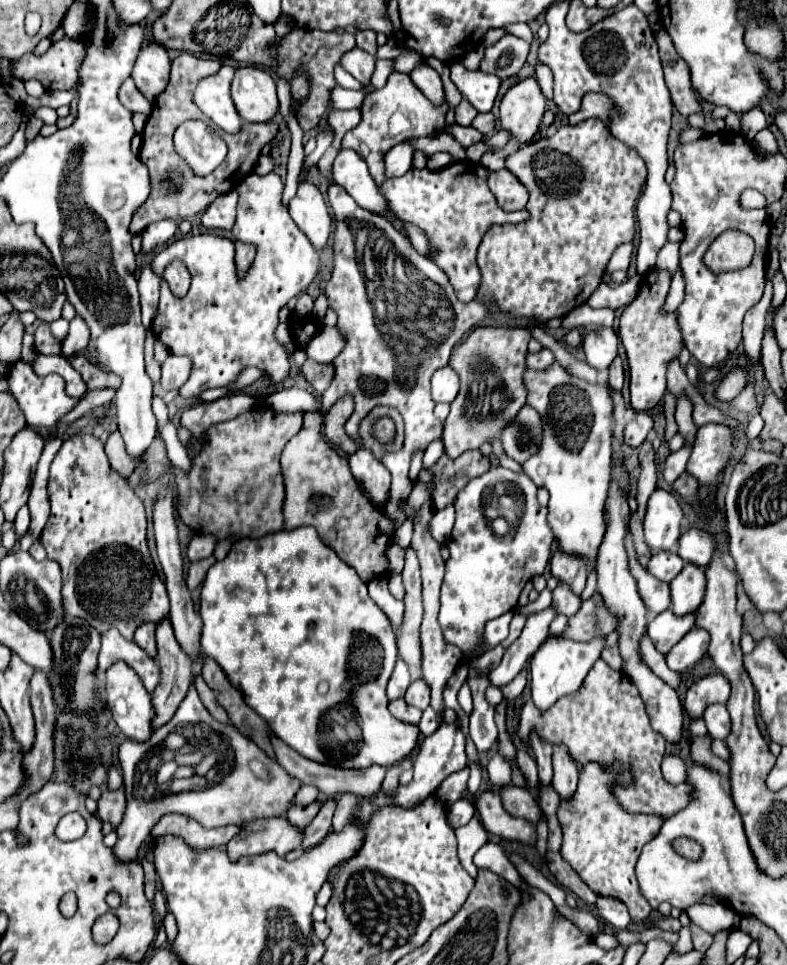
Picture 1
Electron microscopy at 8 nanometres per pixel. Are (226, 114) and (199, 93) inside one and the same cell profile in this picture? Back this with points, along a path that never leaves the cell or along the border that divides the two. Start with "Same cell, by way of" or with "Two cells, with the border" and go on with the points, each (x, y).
Same cell, by way of (214, 106)

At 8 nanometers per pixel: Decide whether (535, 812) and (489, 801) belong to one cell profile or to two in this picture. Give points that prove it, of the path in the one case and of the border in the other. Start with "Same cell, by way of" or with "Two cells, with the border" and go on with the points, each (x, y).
Two cells, with the border (498, 790), (504, 808), (513, 817), (525, 818), (530, 822), (536, 823)

